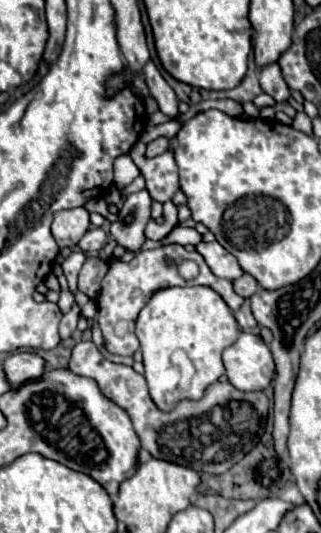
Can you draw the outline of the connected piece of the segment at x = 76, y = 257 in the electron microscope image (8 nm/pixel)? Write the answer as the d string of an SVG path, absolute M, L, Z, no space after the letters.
M71 252L65 260L63 260L63 274L65 274L65 278L67 278L67 282L69 282L69 288L71 288L71 292L75 292L77 290L77 274L79 274L79 270L81 270L81 266L83 266L83 262L87 260L87 256L83 254L83 252Z

